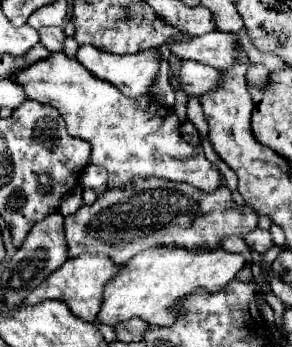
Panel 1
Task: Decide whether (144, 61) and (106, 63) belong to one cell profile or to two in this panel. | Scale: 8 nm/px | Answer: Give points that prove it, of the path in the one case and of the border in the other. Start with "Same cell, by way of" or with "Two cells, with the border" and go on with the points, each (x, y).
Same cell, by way of (125, 69)

